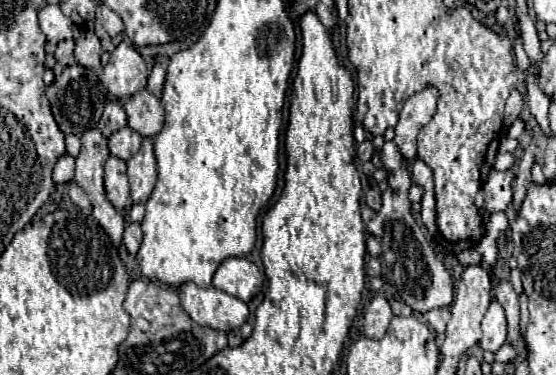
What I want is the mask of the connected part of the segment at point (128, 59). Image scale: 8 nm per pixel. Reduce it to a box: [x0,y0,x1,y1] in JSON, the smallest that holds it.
[101,40,147,100]

